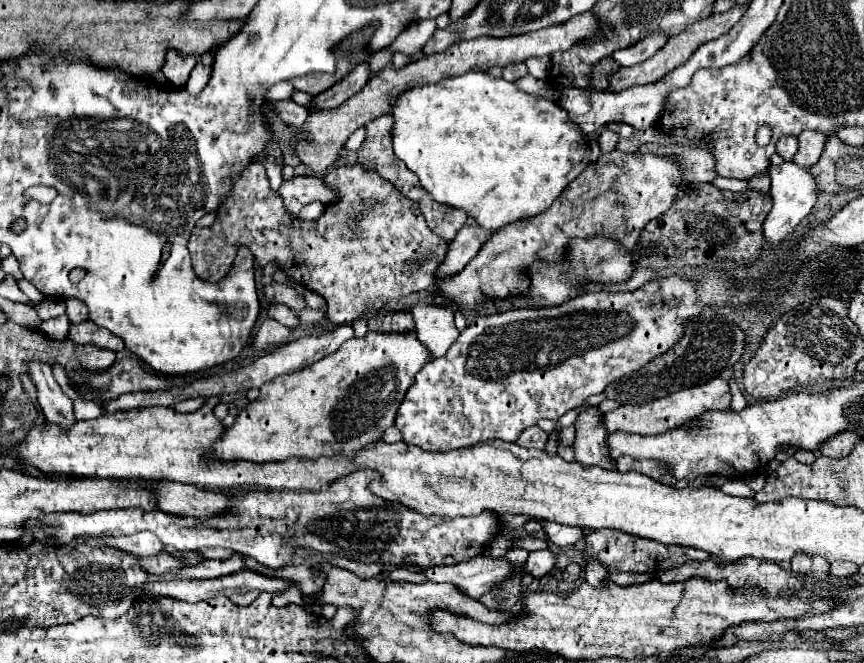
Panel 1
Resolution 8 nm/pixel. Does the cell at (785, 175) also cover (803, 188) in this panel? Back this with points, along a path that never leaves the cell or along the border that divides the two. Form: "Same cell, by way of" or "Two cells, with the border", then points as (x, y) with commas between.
Same cell, by way of (794, 179)

